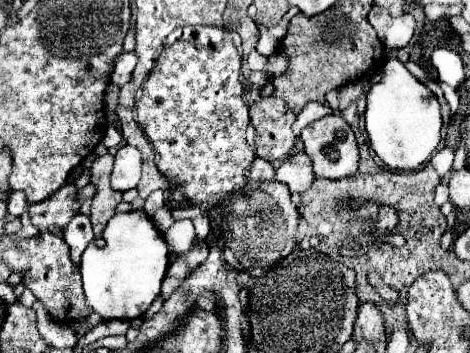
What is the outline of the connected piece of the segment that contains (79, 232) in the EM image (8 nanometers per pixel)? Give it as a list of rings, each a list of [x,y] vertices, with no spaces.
[[[78,213],[76,217],[72,217],[72,221],[66,225],[64,229],[64,241],[68,243],[70,247],[70,257],[76,265],[80,265],[80,255],[84,253],[86,245],[94,239],[94,233],[92,233],[92,225],[90,225],[90,219],[82,213]]]

